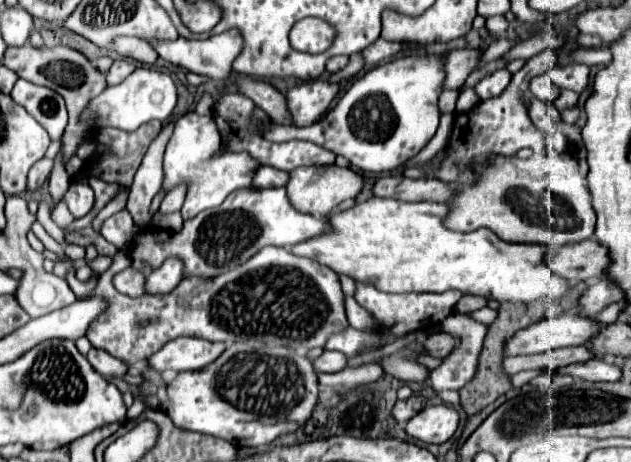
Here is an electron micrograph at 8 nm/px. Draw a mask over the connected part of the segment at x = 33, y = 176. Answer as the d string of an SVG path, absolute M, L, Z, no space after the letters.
M42 158L42 160L38 160L32 168L30 168L30 172L28 172L28 182L26 182L26 190L28 192L34 192L36 188L40 188L44 182L46 182L46 178L50 176L50 172L52 172L52 160L48 160L48 158Z

